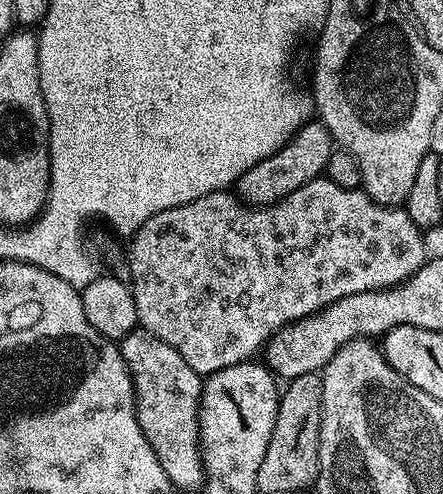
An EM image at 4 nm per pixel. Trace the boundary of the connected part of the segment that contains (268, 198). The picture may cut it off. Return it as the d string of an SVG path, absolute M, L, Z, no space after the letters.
M312 119L306 121L273 155L260 157L249 171L245 171L235 180L234 192L249 205L272 205L305 187L305 183L315 181L327 172L329 157L333 152L331 132L323 126L322 121Z

